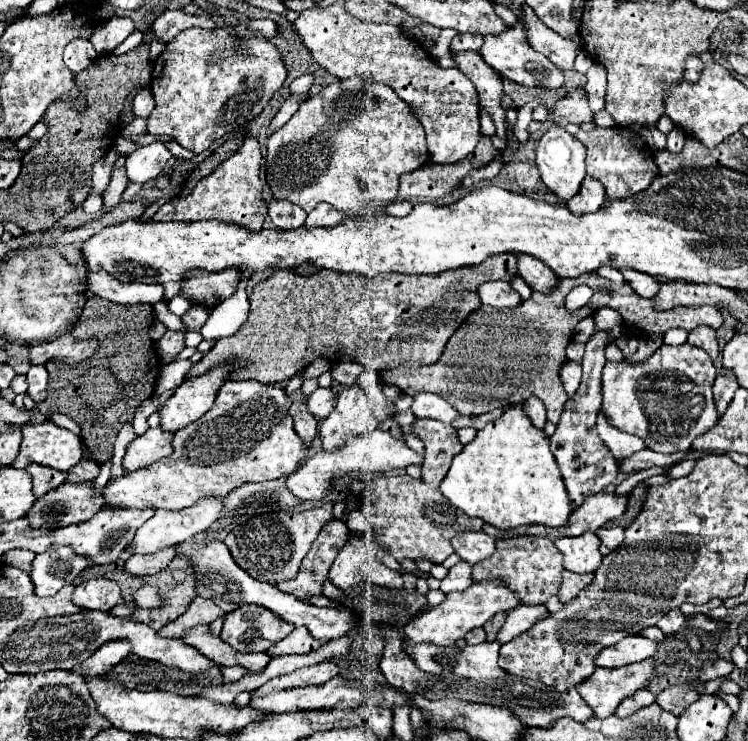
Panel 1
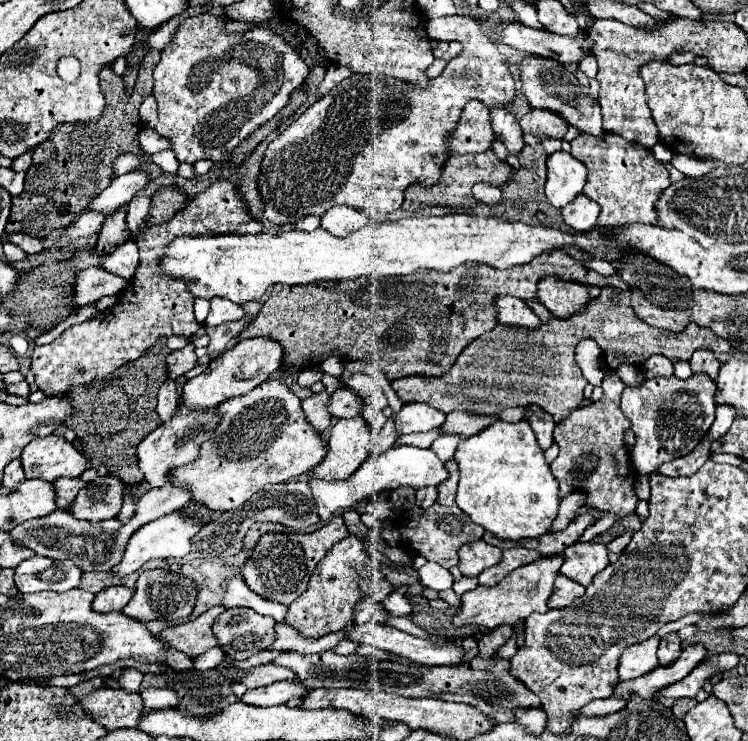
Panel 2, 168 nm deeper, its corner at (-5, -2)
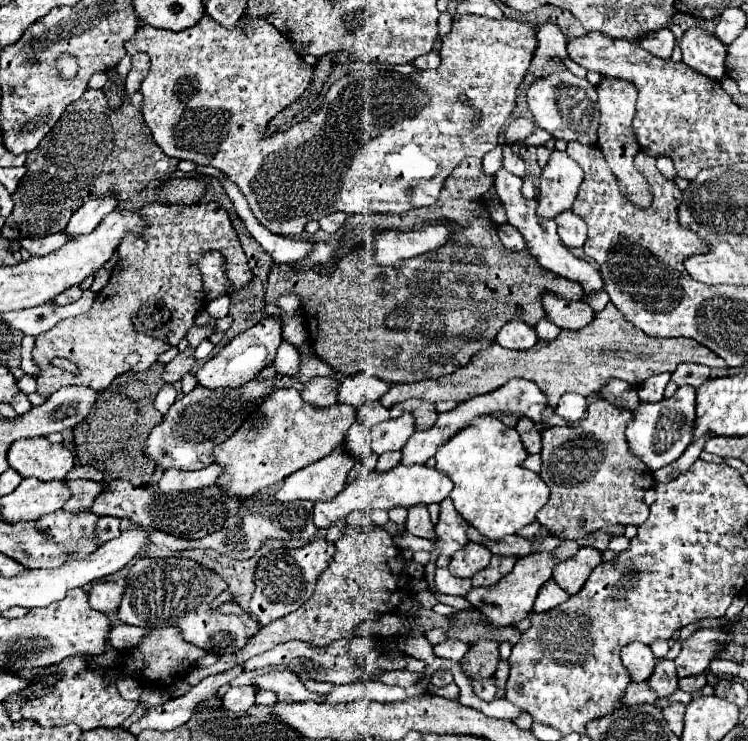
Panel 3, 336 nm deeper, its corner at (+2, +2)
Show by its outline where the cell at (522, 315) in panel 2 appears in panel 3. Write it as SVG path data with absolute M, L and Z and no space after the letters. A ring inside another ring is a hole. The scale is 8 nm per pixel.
M520 308L516 310L516 316L506 322L498 336L496 336L496 342L504 348L512 348L512 350L526 350L526 348L532 348L536 344L538 336L534 332L532 326L528 326L524 320L522 320L522 312Z

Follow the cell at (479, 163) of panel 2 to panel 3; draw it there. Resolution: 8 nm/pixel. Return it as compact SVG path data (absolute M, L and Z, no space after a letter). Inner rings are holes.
M468 158L468 160L462 160L462 162L452 170L452 174L446 178L446 184L442 186L442 192L440 192L440 196L438 196L438 202L432 204L432 206L426 206L426 208L422 206L422 208L418 208L418 210L404 212L404 214L350 216L350 218L348 218L348 224L350 224L350 226L374 224L374 226L378 226L378 228L398 228L398 226L414 226L414 222L450 220L450 222L456 222L456 224L464 226L464 230L462 230L462 232L456 232L456 236L452 236L452 240L448 240L448 244L446 244L444 248L440 248L440 252L428 252L428 256L418 256L418 258L414 258L414 266L392 266L392 268L384 266L382 272L366 272L366 268L372 268L372 266L378 266L378 264L368 264L368 260L364 260L364 264L360 264L360 260L342 260L342 262L338 264L338 268L336 268L332 274L328 274L328 276L318 274L318 272L300 272L300 276L284 276L284 272L280 272L280 266L272 266L272 270L270 270L270 274L268 274L268 284L266 284L266 306L276 304L276 300L278 300L280 296L284 296L284 294L296 294L296 296L300 296L300 308L302 308L302 310L306 308L306 318L308 318L306 324L308 324L308 330L310 330L310 340L312 340L314 352L316 352L326 364L330 364L336 372L340 372L340 374L354 374L354 372L364 370L364 372L370 372L370 374L374 374L376 378L380 378L380 380L384 380L384 382L388 382L388 384L396 384L396 382L418 382L418 380L424 380L424 378L440 378L440 376L452 374L456 368L464 366L464 364L472 358L472 354L476 354L476 352L462 352L462 350L464 350L464 338L468 338L468 340L484 338L484 346L480 346L480 348L486 348L486 346L494 340L494 336L496 336L496 332L502 328L502 324L506 324L508 320L512 320L512 314L516 312L516 308L522 308L524 320L526 320L528 324L536 326L536 322L544 316L544 312L542 312L542 302L540 302L542 292L554 292L554 294L558 294L558 296L562 296L562 298L570 298L570 300L580 300L580 298L584 296L584 288L582 288L578 282L568 280L568 278L562 278L562 276L558 276L558 274L554 274L554 272L548 272L546 268L540 268L538 260L536 260L534 256L530 256L528 250L512 252L512 250L506 250L506 248L502 246L502 242L500 242L500 238L498 238L496 224L490 220L488 210L486 210L482 204L478 204L478 202L482 200L482 194L484 194L488 188L492 188L492 184L494 184L494 176L484 174L484 170L482 170L482 160L478 160L478 158ZM438 278L444 278L444 304L434 306L434 304L430 304L428 300L430 300L430 298L436 298L436 300L438 300L438 290L436 290L436 280L438 280ZM382 330L384 330L384 332L382 332ZM434 334L440 334L440 336L434 336ZM444 336L446 336L448 340L436 340L436 338L444 338ZM452 336L460 336L462 350L460 350L460 344L456 344L456 340L452 340ZM462 336L464 336L464 338L462 338ZM428 338L430 338L430 340L428 340Z

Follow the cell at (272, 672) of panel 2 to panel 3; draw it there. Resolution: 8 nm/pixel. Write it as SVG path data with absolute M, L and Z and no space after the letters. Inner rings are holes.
M270 670L254 678L254 684L262 690L272 690L278 694L278 702L322 702L322 696L310 692L300 678L290 670Z

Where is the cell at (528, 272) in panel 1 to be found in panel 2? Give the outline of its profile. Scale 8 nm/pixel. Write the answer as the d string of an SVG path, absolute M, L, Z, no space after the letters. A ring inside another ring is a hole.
M543 278L539 282L539 302L555 316L555 318L567 318L575 316L585 310L587 302L591 302L591 296L583 284L563 282L557 278Z

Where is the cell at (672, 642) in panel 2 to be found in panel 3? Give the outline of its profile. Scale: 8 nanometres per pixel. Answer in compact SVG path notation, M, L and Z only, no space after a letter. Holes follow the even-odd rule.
M660 658L648 682L656 690L658 698L672 694L678 688L678 676L676 676L676 668L674 668L674 660Z

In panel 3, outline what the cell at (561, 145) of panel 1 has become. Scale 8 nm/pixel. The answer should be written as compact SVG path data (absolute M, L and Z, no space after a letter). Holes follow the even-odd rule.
M554 150L540 174L540 194L538 194L540 216L556 218L560 212L572 208L580 184L582 184L580 166L566 152Z

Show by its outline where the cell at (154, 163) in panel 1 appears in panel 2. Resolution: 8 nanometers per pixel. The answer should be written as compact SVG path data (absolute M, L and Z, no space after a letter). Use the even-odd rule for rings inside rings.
M143 170L137 172L129 172L123 174L119 178L115 178L91 204L89 210L101 212L105 218L111 216L115 210L119 210L121 206L127 206L131 202L131 198L147 186L147 174Z

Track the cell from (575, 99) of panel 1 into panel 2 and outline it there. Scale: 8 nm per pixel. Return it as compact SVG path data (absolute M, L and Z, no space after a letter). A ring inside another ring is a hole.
M531 110L521 118L519 124L529 146L543 144L545 138L563 138L569 128L559 114L547 110Z

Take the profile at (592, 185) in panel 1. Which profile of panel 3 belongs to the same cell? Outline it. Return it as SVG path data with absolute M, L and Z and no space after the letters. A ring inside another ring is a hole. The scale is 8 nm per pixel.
M568 210L568 212L560 212L556 216L556 224L558 224L558 234L560 234L560 240L566 244L566 246L582 246L584 240L586 240L586 224L584 220L574 214L574 210Z

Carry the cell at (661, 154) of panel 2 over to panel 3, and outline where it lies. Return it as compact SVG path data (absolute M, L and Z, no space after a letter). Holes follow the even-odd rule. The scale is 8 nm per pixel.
M656 156L656 164L658 164L658 170L668 178L672 180L676 176L676 170L672 166L672 160L668 156Z

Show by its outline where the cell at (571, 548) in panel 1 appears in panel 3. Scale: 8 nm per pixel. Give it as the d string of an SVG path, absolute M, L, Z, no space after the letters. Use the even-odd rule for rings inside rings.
M582 546L572 558L554 566L554 580L570 594L576 594L588 580L590 572L602 562L602 552L590 546Z

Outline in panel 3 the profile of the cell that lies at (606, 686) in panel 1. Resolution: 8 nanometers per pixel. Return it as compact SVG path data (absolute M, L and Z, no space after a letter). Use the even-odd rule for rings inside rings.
M702 628L694 632L680 650L676 662L676 674L678 678L702 674L708 670L708 664L712 662L718 642L730 642L732 636L724 634L720 628Z

